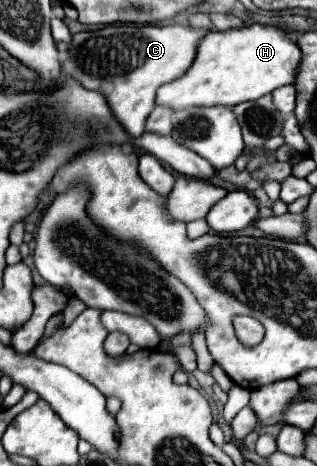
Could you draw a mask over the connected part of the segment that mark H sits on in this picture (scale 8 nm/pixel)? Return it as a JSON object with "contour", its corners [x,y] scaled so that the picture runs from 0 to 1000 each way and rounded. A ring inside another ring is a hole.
{"contour":[[[773,52],[710,69],[659,69],[628,90],[621,120],[596,155],[495,193],[495,223],[577,236],[596,227],[741,227],[779,215],[811,215],[868,189],[924,180],[950,137],[950,107],[918,69],[880,56]]]}

